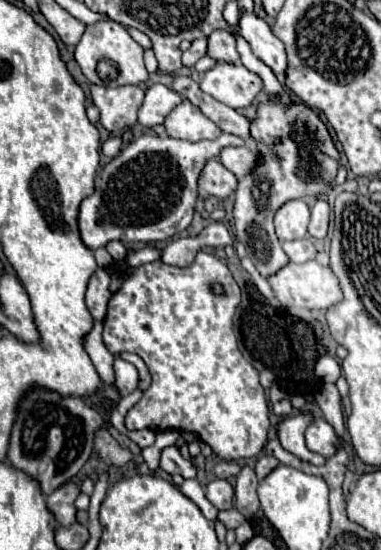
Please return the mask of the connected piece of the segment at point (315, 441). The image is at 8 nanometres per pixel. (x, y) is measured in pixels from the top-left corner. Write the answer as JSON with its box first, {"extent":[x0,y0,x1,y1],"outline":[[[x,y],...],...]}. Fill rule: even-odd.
{"extent":[305,419,343,457],"outline":[[[315,419],[305,433],[307,447],[313,453],[319,453],[323,457],[331,457],[337,453],[337,449],[343,445],[343,439],[337,437],[335,429],[325,419]]]}

